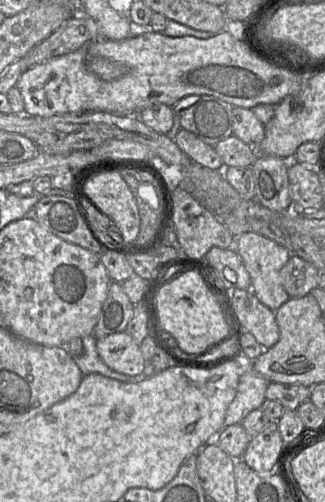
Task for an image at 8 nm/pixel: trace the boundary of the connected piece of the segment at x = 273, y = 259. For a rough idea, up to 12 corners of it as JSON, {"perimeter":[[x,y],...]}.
{"perimeter":[[253,232],[235,251],[251,291],[276,311],[290,299],[280,271],[291,251]]}

